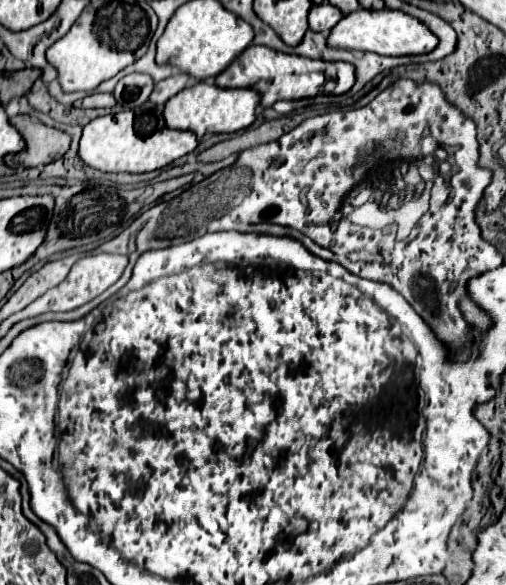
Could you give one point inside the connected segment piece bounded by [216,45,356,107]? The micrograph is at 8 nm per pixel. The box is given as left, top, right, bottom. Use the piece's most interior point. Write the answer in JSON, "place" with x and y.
{"place":[275,75]}

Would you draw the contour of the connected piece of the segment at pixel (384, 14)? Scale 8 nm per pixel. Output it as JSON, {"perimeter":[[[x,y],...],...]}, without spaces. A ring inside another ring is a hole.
{"perimeter":[[[358,9],[350,15],[346,15],[336,29],[332,29],[328,43],[332,47],[344,47],[344,49],[360,49],[360,51],[372,51],[378,55],[420,55],[430,53],[438,45],[438,37],[418,19],[414,19],[408,13],[402,11],[368,11]]]}

